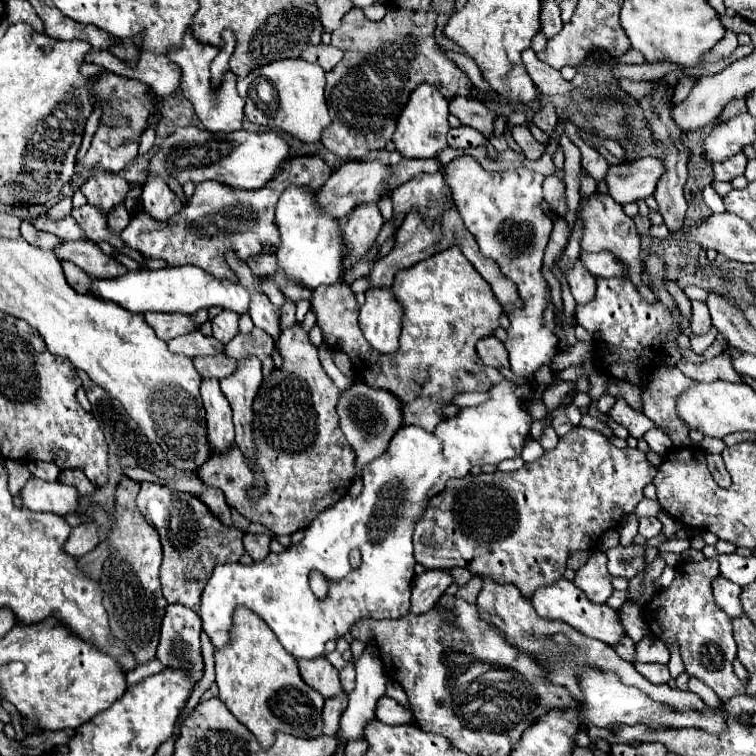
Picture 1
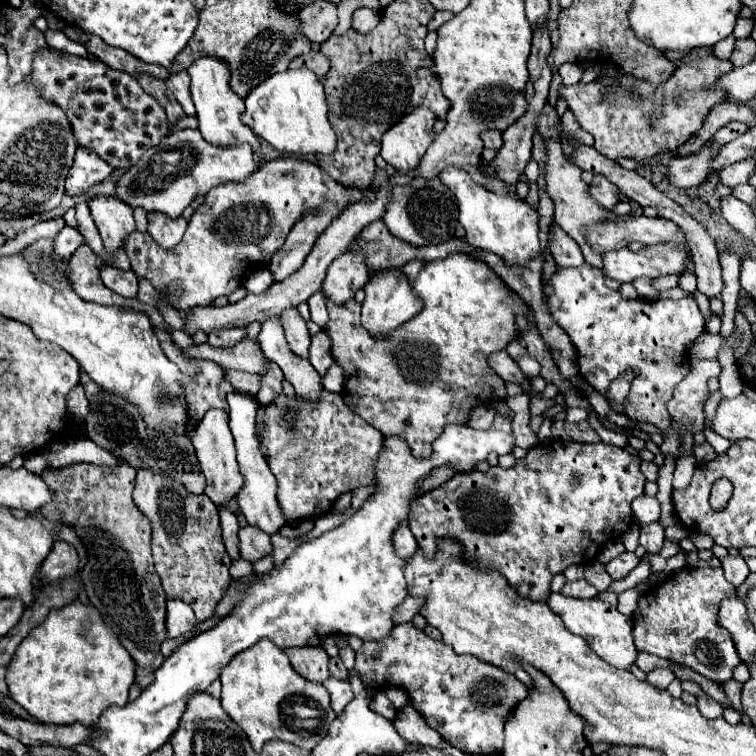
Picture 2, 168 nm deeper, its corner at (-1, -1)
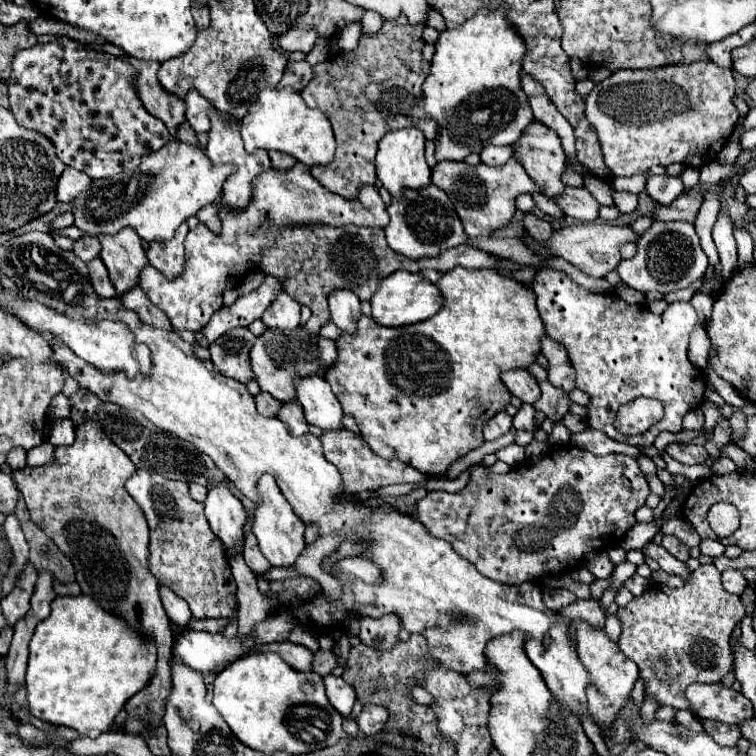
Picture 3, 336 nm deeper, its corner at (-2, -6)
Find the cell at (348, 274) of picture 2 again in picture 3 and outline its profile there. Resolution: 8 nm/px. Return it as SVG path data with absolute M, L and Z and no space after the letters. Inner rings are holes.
M337 289L329 295L329 311L331 321L347 333L355 333L357 319L361 317L361 305L359 297L351 293L349 289Z

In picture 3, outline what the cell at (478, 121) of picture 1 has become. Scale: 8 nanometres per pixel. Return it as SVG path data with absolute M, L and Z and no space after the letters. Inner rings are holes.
M487 145L487 149L481 151L481 161L487 163L487 165L503 165L511 155L513 155L513 149L511 147Z

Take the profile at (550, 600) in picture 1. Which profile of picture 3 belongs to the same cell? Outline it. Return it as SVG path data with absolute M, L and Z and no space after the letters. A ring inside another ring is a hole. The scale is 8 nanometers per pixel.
M571 619L577 627L577 653L581 663L585 665L585 669L591 673L591 687L587 689L589 695L589 711L593 715L593 719L597 721L597 725L601 727L603 735L609 735L609 729L615 721L615 715L619 713L619 709L627 703L633 683L639 677L639 667L635 665L635 661L631 661L615 641L611 641L611 637L605 633L603 627L597 625L589 625L583 619Z

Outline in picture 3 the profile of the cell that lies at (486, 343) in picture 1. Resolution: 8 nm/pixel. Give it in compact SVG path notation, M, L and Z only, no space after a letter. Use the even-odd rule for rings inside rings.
M527 369L503 371L503 373L501 373L501 381L503 381L503 385L511 391L511 395L519 397L519 399L525 401L525 403L533 403L533 401L537 401L539 395L541 395L535 377L529 375Z

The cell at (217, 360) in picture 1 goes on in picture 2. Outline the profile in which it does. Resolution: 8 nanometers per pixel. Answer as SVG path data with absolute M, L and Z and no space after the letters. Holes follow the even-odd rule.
M228 370L228 372L226 372L226 378L232 382L232 386L234 386L238 392L246 392L246 394L256 396L256 392L258 392L258 388L260 388L260 376L254 376L254 374L248 374L248 372Z

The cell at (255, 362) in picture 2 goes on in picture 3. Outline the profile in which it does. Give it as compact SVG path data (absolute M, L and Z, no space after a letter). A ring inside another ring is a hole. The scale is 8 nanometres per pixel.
M297 327L295 331L267 329L261 337L257 337L257 343L251 349L251 369L255 373L255 381L259 383L261 391L271 393L279 401L293 401L295 399L295 385L293 385L293 381L297 377L301 377L301 375L307 377L307 375L315 375L319 371L319 365L315 361L315 353L317 353L317 337L309 337L305 327Z

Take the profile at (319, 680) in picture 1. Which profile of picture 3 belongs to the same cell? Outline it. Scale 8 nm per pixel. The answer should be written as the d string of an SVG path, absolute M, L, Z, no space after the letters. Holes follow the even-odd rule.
M285 641L285 643L269 643L269 645L263 645L259 651L271 651L271 653L277 653L279 657L283 657L283 661L293 667L295 671L301 671L301 673L307 673L307 671L313 671L311 665L313 665L313 651L309 651L307 647L301 647L301 645L295 645L291 641Z

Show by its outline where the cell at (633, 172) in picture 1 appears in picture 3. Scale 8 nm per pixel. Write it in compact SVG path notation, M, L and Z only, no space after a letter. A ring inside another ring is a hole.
M569 187L557 199L559 207L565 215L575 217L579 221L595 221L599 217L599 201L585 187Z

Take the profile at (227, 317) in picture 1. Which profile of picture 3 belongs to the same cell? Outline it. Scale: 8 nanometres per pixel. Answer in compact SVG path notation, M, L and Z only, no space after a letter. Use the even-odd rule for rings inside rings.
M237 327L223 333L223 337L215 339L209 345L211 361L215 363L215 369L241 383L251 381L253 371L249 367L249 351L255 339L257 337L247 327Z

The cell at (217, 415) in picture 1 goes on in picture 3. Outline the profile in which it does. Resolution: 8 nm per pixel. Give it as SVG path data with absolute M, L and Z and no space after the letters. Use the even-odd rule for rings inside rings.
M221 481L209 489L205 499L205 517L211 531L225 543L229 557L235 541L243 537L243 523L247 519L241 501L231 493L229 481Z

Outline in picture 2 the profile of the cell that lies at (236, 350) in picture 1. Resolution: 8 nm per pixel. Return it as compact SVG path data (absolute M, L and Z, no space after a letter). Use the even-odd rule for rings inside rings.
M268 362L268 370L262 376L262 388L260 388L256 400L264 406L272 404L282 394L282 380L284 380L284 376L282 376L282 370L278 368L278 364Z

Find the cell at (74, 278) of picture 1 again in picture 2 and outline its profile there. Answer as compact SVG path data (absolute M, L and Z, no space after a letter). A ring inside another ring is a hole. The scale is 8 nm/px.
M82 244L82 246L74 252L74 256L70 258L70 282L72 282L72 286L74 286L74 292L76 292L82 300L96 302L96 304L106 304L106 306L116 306L116 308L132 308L136 311L142 311L150 318L152 324L167 330L171 334L173 342L179 347L186 349L194 344L192 337L187 335L184 331L172 330L164 322L164 319L156 308L140 302L137 298L124 298L118 296L118 294L114 294L114 292L110 292L110 290L104 286L104 282L100 280L100 268L102 268L104 264L106 264L106 262L104 262L96 252L92 252L92 248L86 246L86 244Z

